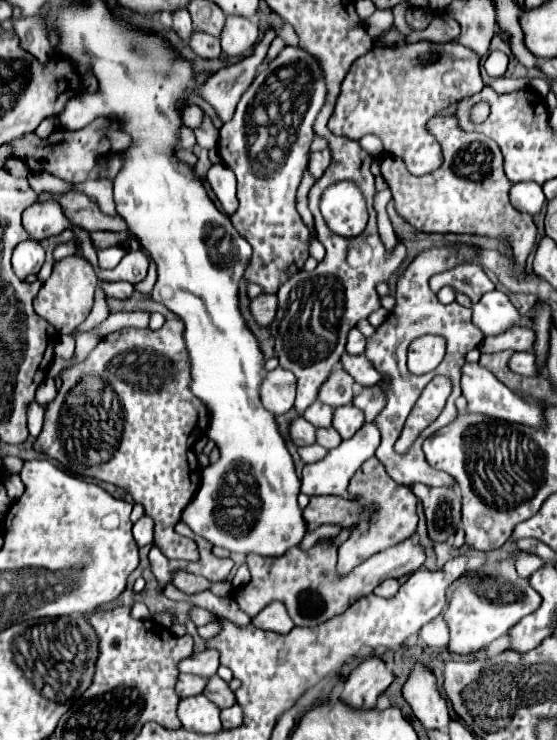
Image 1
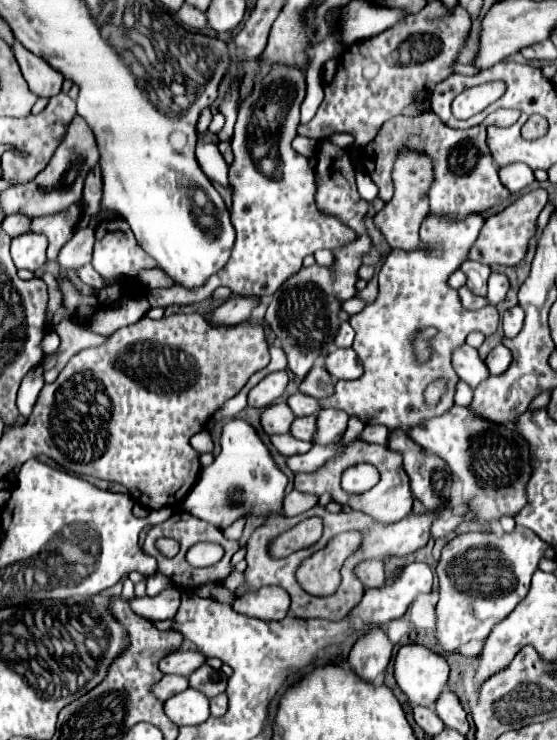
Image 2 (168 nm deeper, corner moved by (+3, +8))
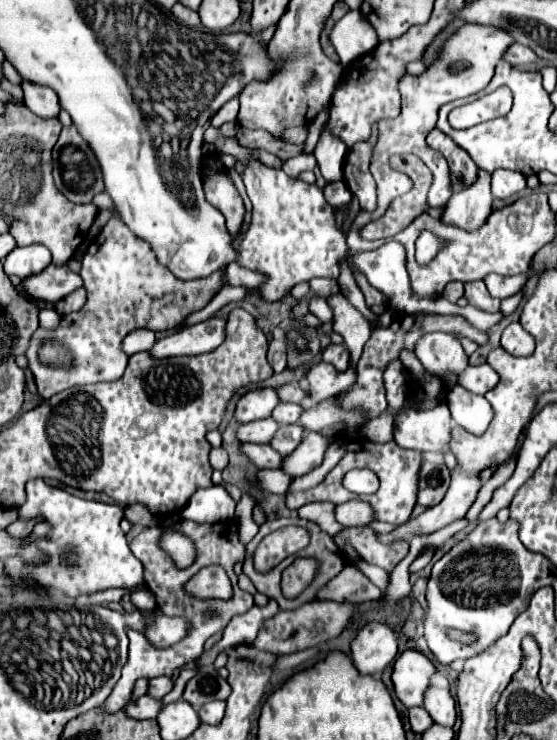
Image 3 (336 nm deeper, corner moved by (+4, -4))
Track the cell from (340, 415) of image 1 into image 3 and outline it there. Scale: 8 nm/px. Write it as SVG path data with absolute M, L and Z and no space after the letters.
M306 432L302 444L290 456L284 458L282 470L294 478L314 470L316 466L322 464L328 446L330 446L328 436L324 436L320 432Z

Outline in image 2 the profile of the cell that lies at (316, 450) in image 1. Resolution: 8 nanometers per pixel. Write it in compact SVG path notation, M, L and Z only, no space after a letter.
M289 434L283 436L271 436L271 444L277 448L279 454L283 456L293 456L293 454L303 454L311 448L311 442L303 442L303 440L295 440Z

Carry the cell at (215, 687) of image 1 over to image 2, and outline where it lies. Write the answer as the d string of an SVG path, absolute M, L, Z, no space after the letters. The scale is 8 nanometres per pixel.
M203 664L189 676L189 686L203 692L207 698L213 698L213 696L225 692L227 676L223 678L221 670L215 670L209 664Z

